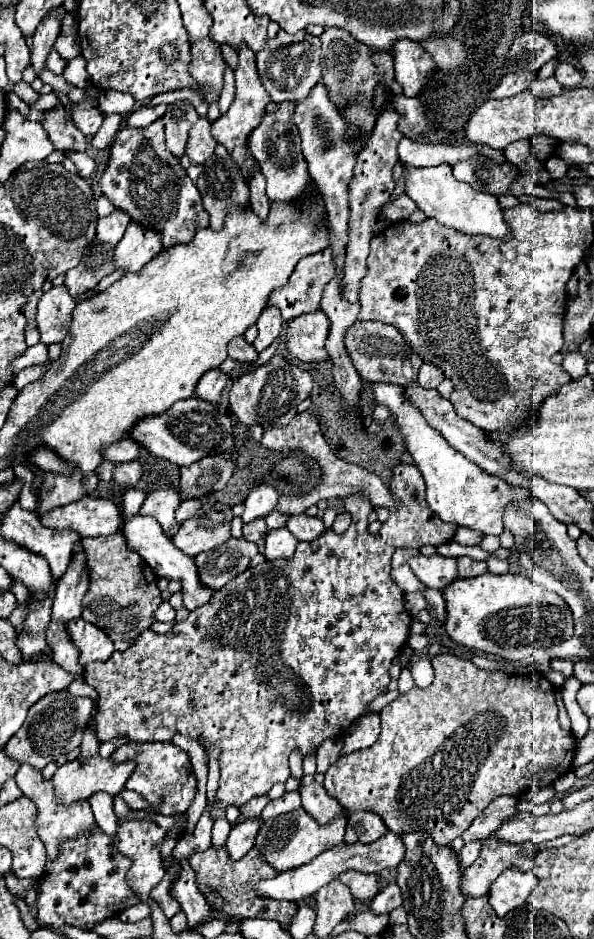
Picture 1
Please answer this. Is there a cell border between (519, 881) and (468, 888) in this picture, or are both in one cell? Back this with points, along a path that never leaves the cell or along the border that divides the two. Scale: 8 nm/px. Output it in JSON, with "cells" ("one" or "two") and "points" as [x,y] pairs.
{"cells":"two","points":[[488,895],[492,882],[504,870],[509,870],[510,868],[518,869],[520,872],[533,870]]}

